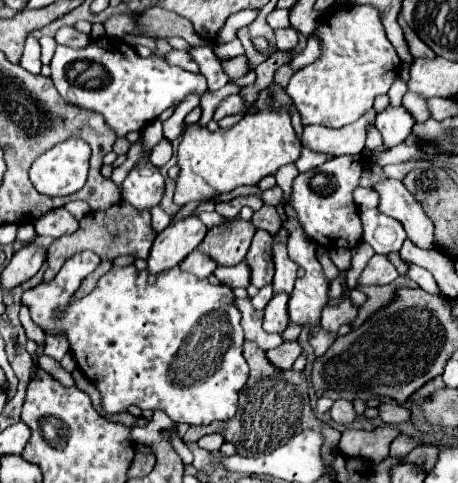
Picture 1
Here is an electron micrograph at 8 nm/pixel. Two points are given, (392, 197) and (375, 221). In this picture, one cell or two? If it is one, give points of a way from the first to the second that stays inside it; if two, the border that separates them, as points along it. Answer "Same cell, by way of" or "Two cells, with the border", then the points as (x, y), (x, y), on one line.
Two cells, with the border (376, 208), (381, 214), (386, 214), (392, 219), (398, 220), (403, 225), (408, 237)

